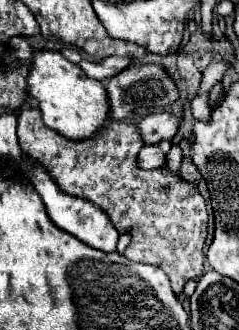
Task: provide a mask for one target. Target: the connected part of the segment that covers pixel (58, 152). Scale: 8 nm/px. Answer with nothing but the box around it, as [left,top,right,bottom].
[17,107,209,295]

